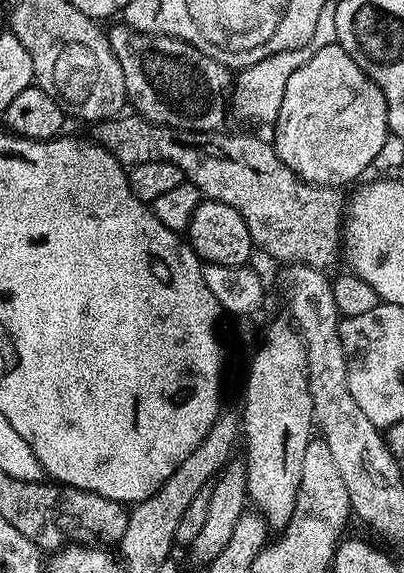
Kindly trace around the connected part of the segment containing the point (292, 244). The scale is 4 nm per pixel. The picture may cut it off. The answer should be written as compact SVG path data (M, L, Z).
M136 112L126 113L124 116L116 118L108 118L100 121L92 127L92 141L96 145L102 146L107 152L111 152L111 156L115 156L115 160L119 160L121 165L128 168L130 166L138 166L139 164L147 164L151 160L163 160L175 164L179 168L182 179L194 185L198 192L202 194L210 202L222 202L231 208L235 208L235 212L239 212L239 216L243 216L243 224L247 224L247 232L251 232L251 240L254 247L258 251L261 250L265 254L270 254L273 258L278 258L281 264L296 264L298 266L310 266L316 270L328 271L328 266L333 266L343 254L343 215L347 205L346 199L343 197L340 189L332 186L315 186L312 182L305 182L295 172L291 172L291 168L287 168L287 164L283 164L283 160L279 160L279 156L275 152L272 141L261 138L252 138L249 134L225 134L226 132L190 132L188 130L177 130L174 126L157 126L154 122L148 122L146 118L141 117Z

